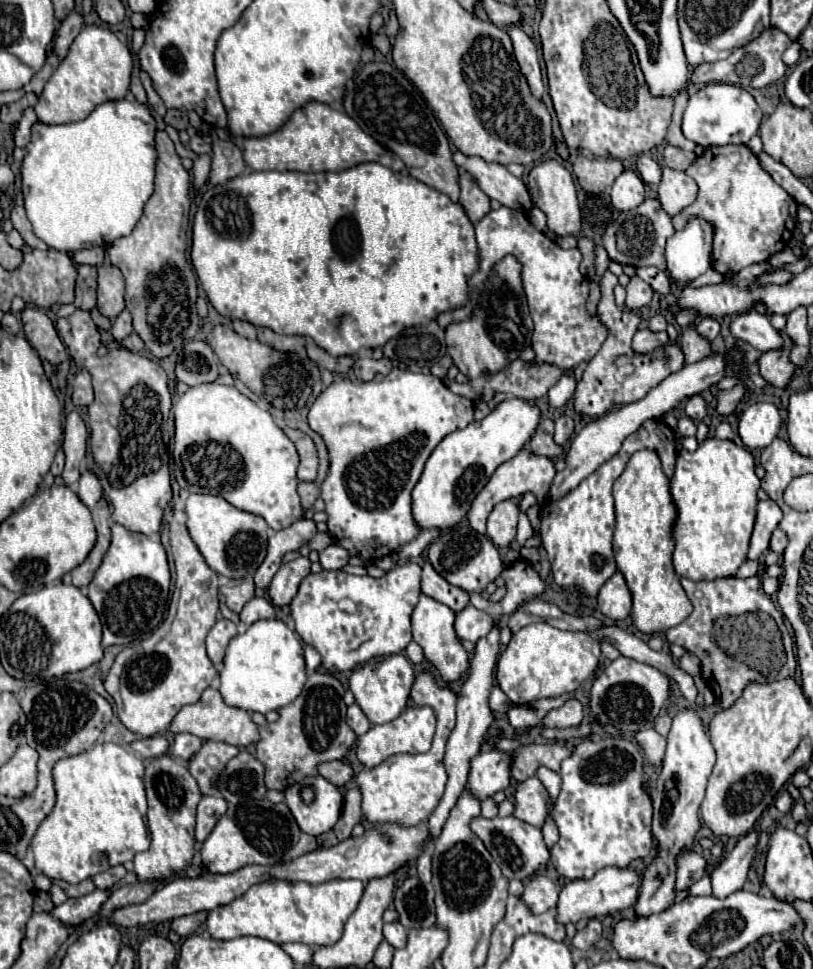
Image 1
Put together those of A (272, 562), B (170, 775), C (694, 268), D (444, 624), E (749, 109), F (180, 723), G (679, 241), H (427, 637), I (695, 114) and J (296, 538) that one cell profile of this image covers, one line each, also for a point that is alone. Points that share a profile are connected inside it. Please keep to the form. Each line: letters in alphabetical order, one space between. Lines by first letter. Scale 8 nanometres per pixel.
A J
B
C G
D H
E I
F

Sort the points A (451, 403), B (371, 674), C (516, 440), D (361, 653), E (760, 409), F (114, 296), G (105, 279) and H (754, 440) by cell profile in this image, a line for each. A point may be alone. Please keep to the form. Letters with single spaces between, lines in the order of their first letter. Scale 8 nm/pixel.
A
B
C
D
E H
F G

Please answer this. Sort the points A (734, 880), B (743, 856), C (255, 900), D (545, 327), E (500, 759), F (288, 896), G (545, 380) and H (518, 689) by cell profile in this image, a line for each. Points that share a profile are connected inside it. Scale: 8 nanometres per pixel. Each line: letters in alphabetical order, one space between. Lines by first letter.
A B
C F
D
E
G
H

